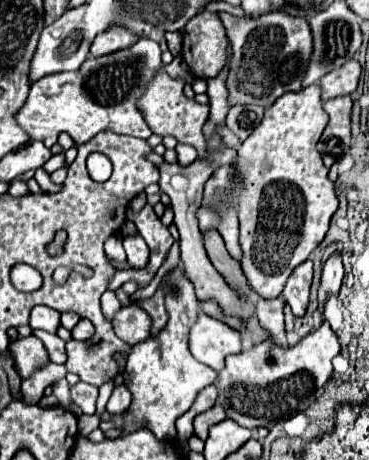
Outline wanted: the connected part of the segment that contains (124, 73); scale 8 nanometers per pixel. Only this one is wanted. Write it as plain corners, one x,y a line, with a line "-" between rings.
142,37
132,47
118,53
86,59
78,71
46,75
36,81
30,87
30,95
24,107
18,111
16,121
32,141
42,141
48,149
58,141
60,133
68,133
76,145
90,141
102,131
148,139
152,131
136,107
136,99
144,93
158,69
164,69
170,77
180,77
186,83
194,81
188,65
182,59
180,63
174,61
170,65
162,65
160,45
148,37

